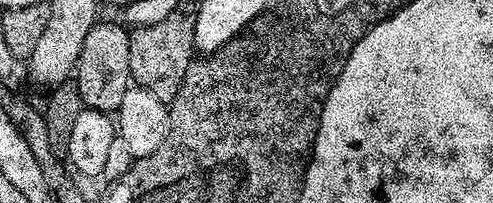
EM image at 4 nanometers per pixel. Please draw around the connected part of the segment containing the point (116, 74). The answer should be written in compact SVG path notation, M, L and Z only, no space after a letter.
M98 21L94 23L91 33L87 33L87 41L83 41L83 49L79 53L79 61L75 68L75 81L79 85L81 100L86 108L115 113L123 101L123 93L129 91L131 86L130 32L124 26L121 27L115 23Z

